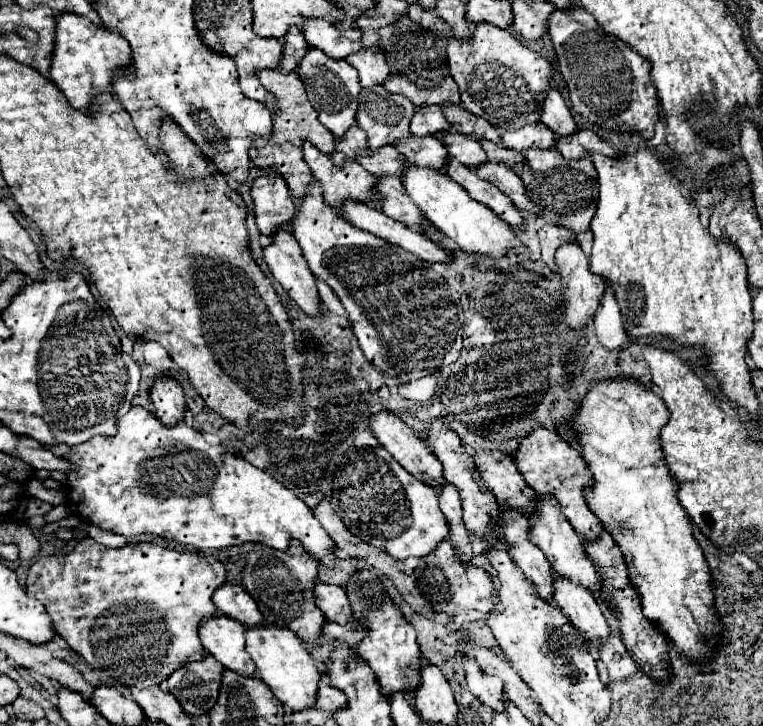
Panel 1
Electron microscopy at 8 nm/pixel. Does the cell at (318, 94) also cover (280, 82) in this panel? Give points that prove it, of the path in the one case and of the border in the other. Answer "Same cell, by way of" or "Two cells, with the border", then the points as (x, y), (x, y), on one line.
Two cells, with the border (295, 70), (299, 74), (299, 79), (303, 82), (309, 103), (311, 103), (311, 107), (315, 108), (319, 121), (333, 135), (336, 135), (336, 138)

